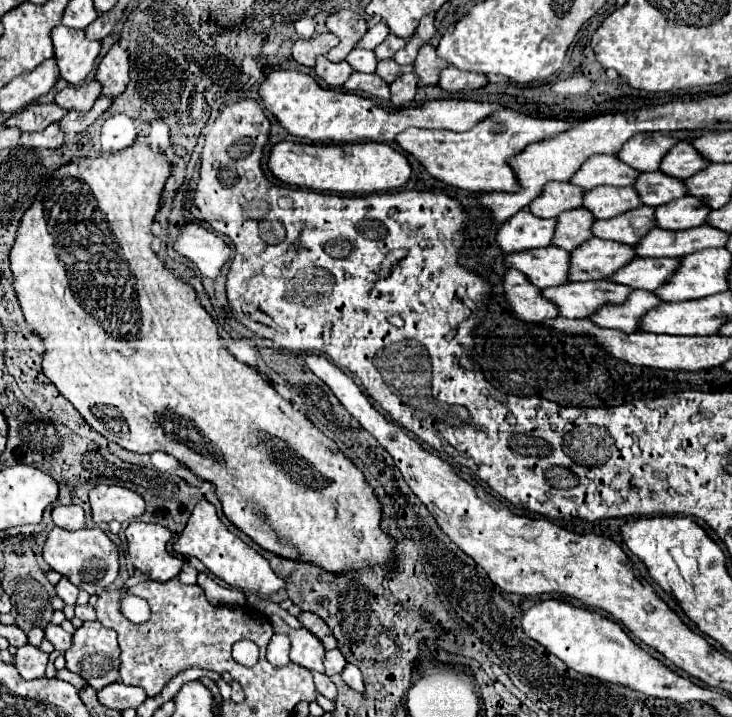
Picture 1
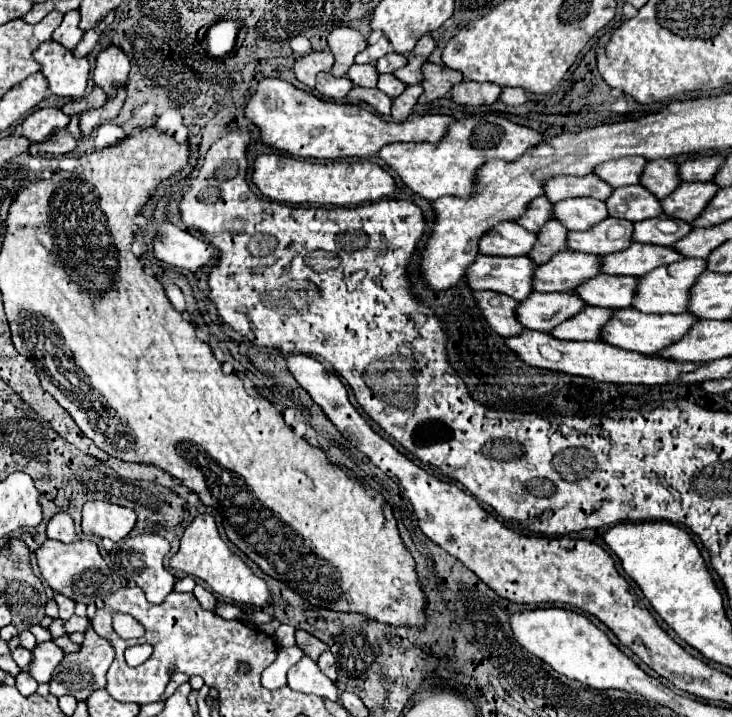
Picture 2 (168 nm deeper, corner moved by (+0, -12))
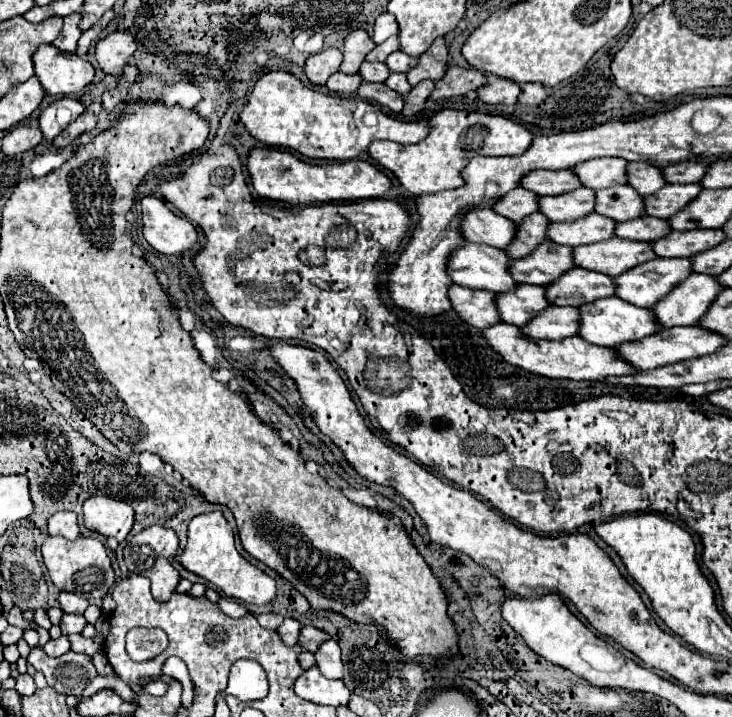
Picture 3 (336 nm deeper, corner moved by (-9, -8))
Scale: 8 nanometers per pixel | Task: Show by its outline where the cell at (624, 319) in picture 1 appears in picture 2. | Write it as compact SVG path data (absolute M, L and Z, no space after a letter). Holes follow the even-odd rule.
M587 306L579 316L555 326L551 336L557 340L599 340L603 326L613 318L611 308L595 308Z

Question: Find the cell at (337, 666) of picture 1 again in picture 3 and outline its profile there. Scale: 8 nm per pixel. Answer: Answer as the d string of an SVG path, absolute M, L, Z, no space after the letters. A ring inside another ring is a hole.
M328 640L320 646L320 650L314 654L316 656L316 666L320 672L328 678L343 677L343 662L340 658L340 646L336 640Z

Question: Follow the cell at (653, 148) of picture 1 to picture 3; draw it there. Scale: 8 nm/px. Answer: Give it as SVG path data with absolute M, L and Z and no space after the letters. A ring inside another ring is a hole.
M596 158L588 160L584 164L578 164L574 172L580 176L582 184L600 190L600 188L610 188L618 184L628 184L628 172L626 172L628 160L620 158Z

